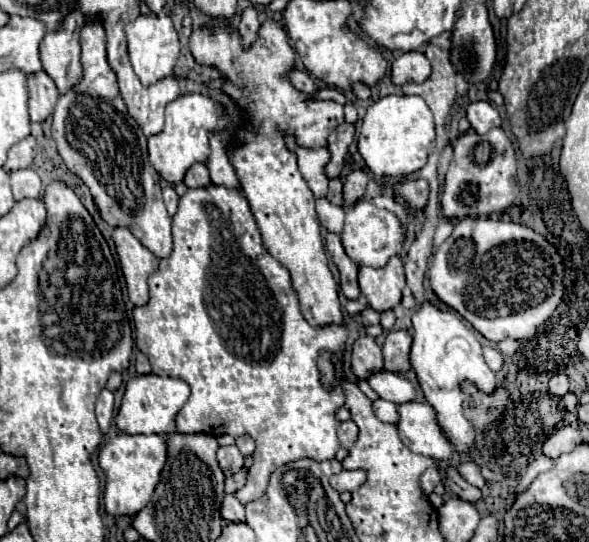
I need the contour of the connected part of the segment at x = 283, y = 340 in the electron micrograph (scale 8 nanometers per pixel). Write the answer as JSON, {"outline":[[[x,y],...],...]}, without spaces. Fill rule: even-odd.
{"outline":[[[207,187],[207,189],[189,189],[181,201],[179,201],[179,209],[173,217],[175,221],[175,237],[173,237],[173,253],[167,259],[159,261],[159,269],[149,277],[149,303],[145,307],[135,307],[133,309],[133,321],[135,321],[135,345],[139,347],[141,353],[145,353],[151,359],[153,365],[153,373],[155,375],[167,375],[167,377],[179,377],[183,381],[189,383],[191,387],[191,397],[185,403],[185,407],[177,413],[177,431],[179,433],[211,433],[211,435],[251,435],[257,451],[255,451],[255,461],[253,461],[253,471],[247,475],[247,483],[235,493],[235,497],[247,505],[249,501],[255,501],[259,497],[263,497],[267,493],[267,485],[269,485],[269,477],[271,473],[281,467],[287,465],[291,461],[309,457],[315,461],[325,461],[335,457],[335,451],[339,449],[339,441],[337,441],[337,419],[335,419],[335,409],[343,405],[343,393],[341,389],[333,389],[331,393],[323,389],[321,381],[319,381],[319,371],[317,371],[317,355],[321,349],[333,349],[335,357],[339,357],[341,349],[345,349],[345,339],[347,339],[347,327],[337,327],[331,325],[327,329],[315,329],[311,327],[301,311],[299,311],[299,299],[295,289],[291,287],[291,279],[289,279],[289,271],[265,249],[263,241],[261,241],[261,233],[259,227],[255,223],[255,217],[247,205],[247,199],[235,191],[235,189],[225,189],[225,187]]]}

